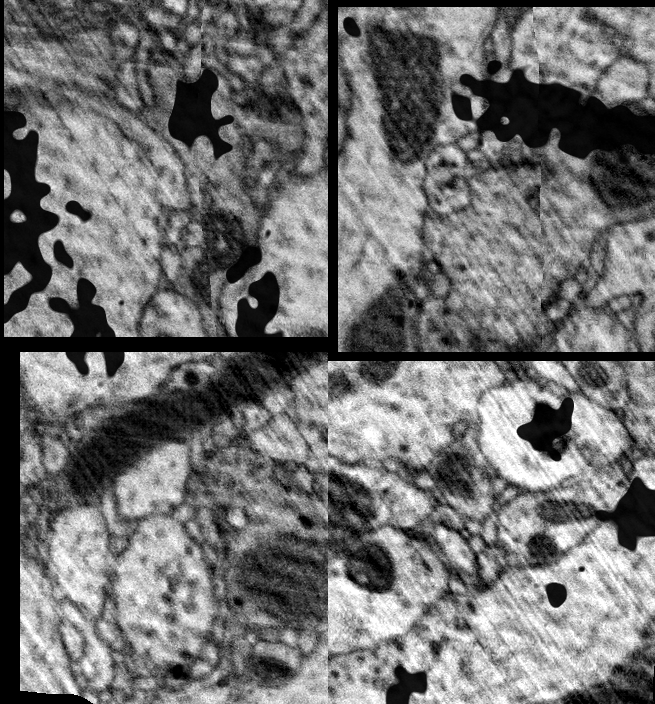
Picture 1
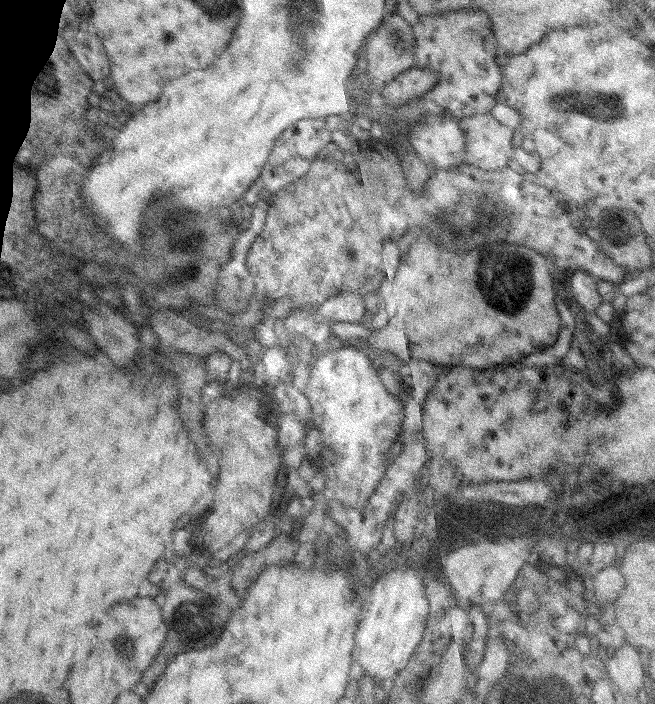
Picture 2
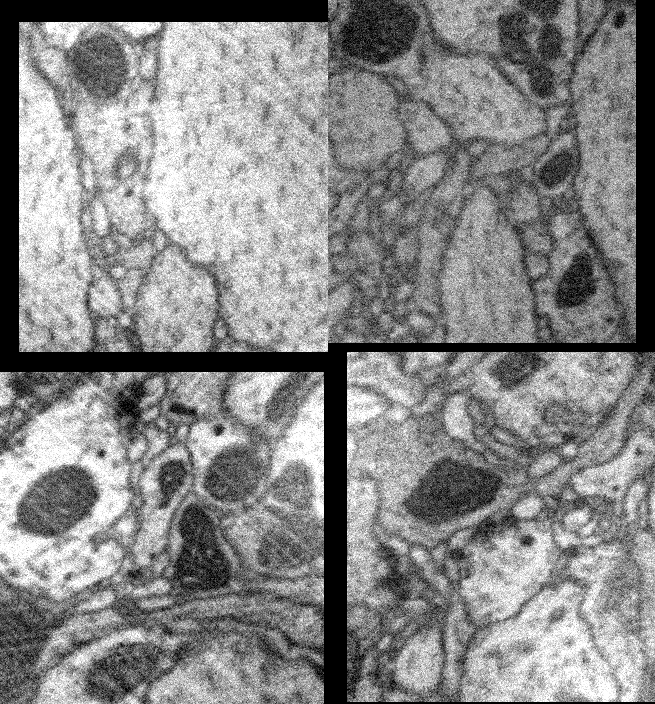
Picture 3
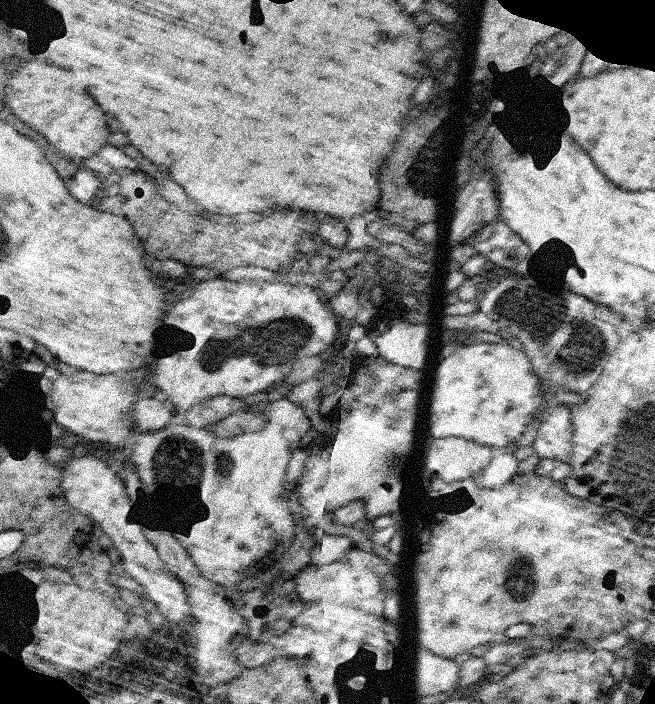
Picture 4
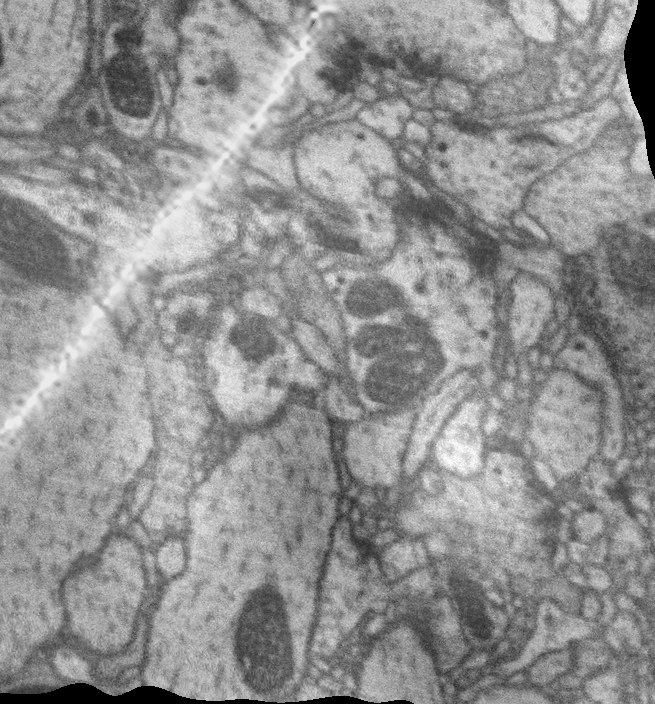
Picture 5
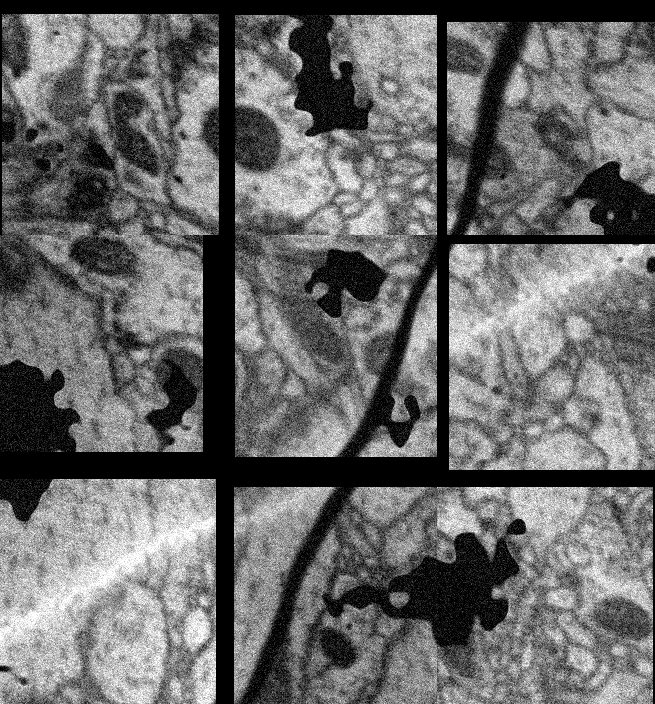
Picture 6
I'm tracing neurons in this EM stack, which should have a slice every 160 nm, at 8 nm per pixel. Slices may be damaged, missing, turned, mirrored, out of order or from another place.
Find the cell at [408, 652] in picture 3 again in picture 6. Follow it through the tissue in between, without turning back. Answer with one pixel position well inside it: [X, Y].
[538, 331]

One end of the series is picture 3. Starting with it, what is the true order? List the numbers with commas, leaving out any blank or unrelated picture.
3, 6, 5, 4, 2, 1

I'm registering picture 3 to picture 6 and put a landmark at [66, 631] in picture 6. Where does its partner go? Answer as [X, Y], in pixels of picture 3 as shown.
[232, 316]

